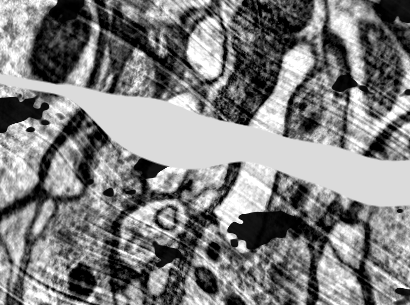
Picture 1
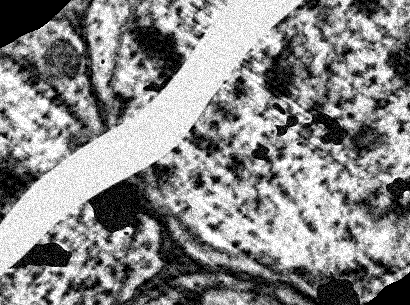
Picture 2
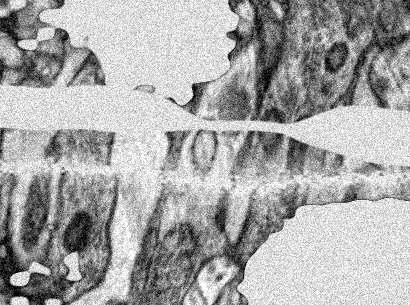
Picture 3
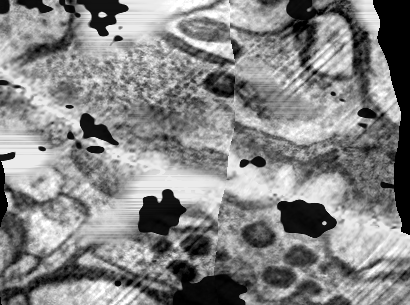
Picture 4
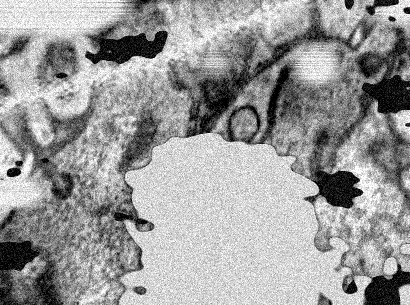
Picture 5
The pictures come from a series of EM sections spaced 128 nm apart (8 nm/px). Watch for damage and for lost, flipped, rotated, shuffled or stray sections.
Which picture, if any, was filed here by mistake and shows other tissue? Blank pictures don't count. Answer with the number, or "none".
2

